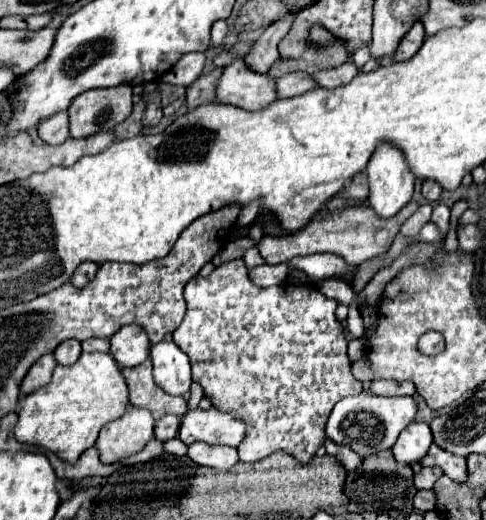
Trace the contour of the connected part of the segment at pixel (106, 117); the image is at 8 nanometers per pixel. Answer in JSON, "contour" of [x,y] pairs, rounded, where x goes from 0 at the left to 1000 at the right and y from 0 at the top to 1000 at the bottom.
{"contour":[[[265,162],[163,181],[138,212],[146,265],[179,265],[200,254],[233,250],[270,219],[270,185]]]}

